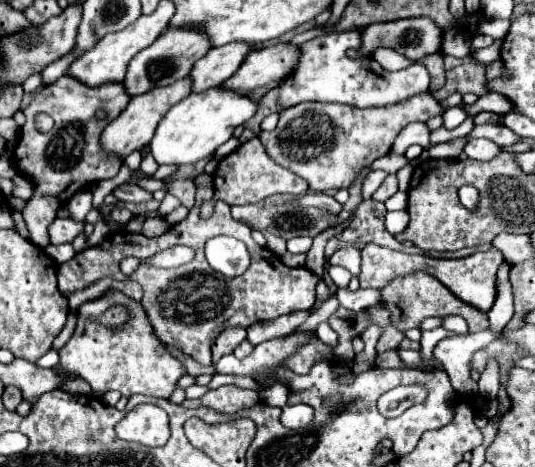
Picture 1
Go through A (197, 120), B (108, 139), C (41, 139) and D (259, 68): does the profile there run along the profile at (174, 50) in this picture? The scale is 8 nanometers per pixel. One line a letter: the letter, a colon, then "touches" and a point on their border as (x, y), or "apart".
A: apart
B: touches (160, 86)
C: touches (126, 91)
D: apart

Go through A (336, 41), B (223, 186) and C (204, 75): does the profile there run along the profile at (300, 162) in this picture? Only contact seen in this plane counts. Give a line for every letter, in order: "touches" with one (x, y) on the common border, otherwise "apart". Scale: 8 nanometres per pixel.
A: touches (352, 105)
B: touches (282, 165)
C: apart

